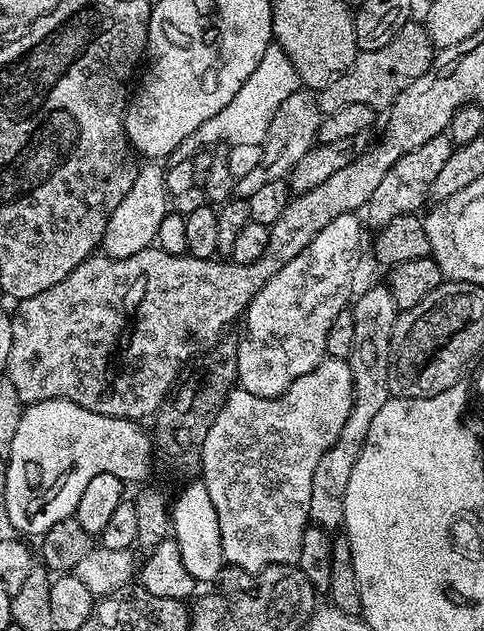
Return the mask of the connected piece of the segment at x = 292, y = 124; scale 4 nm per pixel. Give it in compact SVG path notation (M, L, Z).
M297 90L288 96L280 104L270 126L268 126L259 163L255 165L253 171L235 179L235 197L250 198L253 193L261 189L261 186L267 185L269 181L286 178L300 157L304 156L304 153L315 145L323 117L317 97L311 91Z

